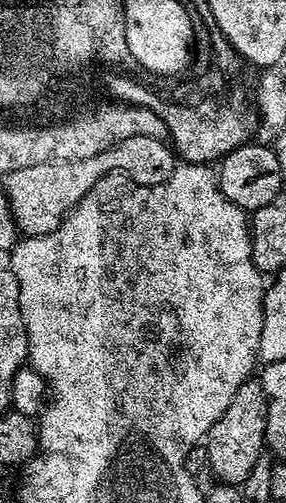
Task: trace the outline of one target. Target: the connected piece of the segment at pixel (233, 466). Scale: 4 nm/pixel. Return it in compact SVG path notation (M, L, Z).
M250 378L239 386L235 398L231 398L231 406L223 410L223 418L211 426L207 437L209 450L209 468L222 484L241 486L251 474L251 466L259 462L259 458L266 451L265 431L267 430L267 410L269 400L260 379Z

